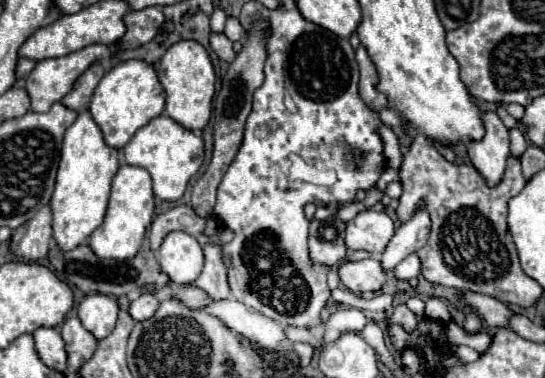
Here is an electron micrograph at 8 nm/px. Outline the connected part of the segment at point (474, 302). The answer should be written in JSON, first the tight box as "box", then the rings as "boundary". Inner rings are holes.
{"box":[459,292,511,328],"boundary":[[[461,292],[459,300],[463,300],[467,306],[475,308],[487,326],[507,328],[511,308],[507,304],[499,302],[497,298],[491,298],[487,294],[477,294],[477,292]]]}

